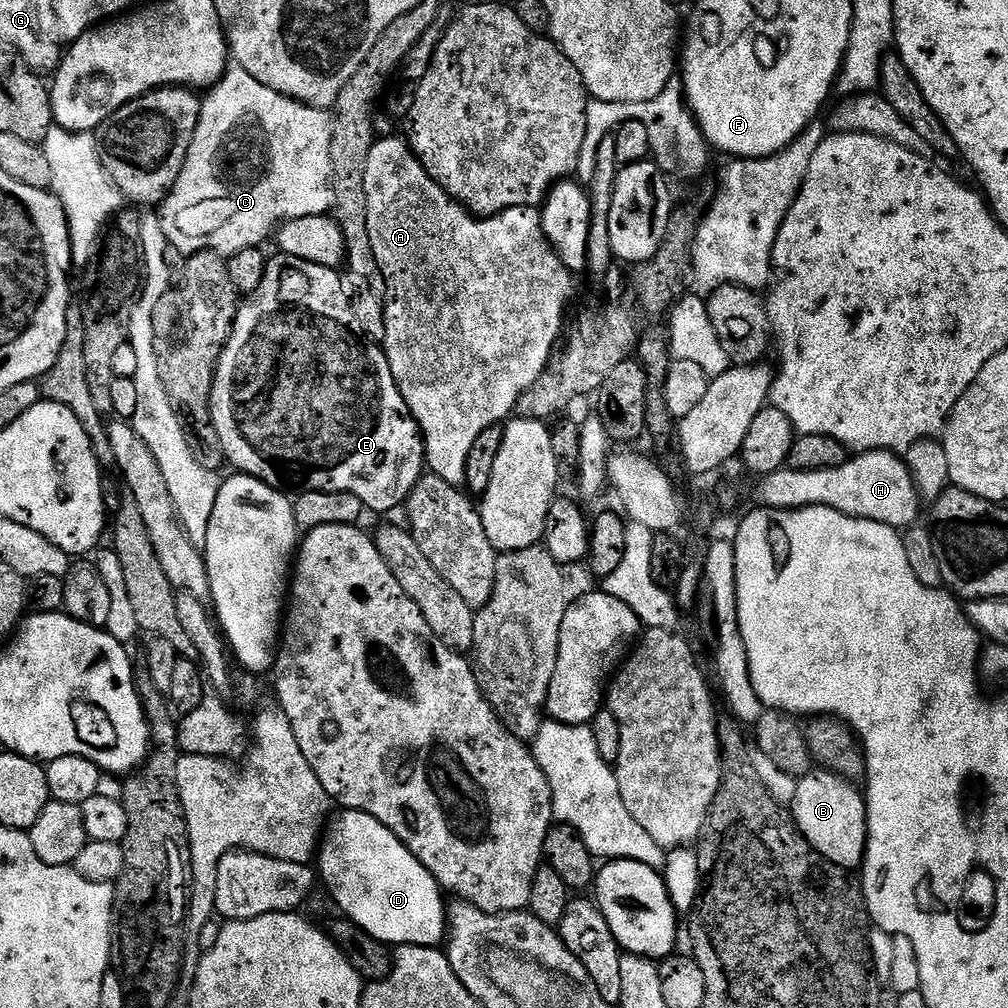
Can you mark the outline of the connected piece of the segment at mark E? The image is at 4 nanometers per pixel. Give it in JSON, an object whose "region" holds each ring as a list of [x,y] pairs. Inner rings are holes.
{"region":[[[272,256],[265,266],[261,284],[241,303],[236,313],[232,333],[222,350],[212,383],[212,425],[222,442],[225,461],[229,465],[233,464],[237,473],[258,478],[266,486],[285,494],[352,492],[364,503],[369,513],[392,512],[399,504],[401,507],[426,472],[424,437],[394,382],[394,374],[384,356],[383,347],[371,348],[367,343],[371,344],[360,327],[360,321],[355,318],[352,301],[343,289],[341,273],[337,269],[318,266],[314,262],[302,262],[302,258],[293,256]]]}

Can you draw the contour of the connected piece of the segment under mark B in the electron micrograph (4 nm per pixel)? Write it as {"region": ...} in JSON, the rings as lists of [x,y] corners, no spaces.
{"region":[[[813,770],[807,776],[797,779],[794,802],[790,805],[792,819],[800,827],[801,834],[810,842],[810,846],[822,858],[826,858],[830,863],[838,865],[840,868],[849,870],[859,869],[864,862],[864,847],[868,844],[868,806],[866,796],[860,792],[855,783],[844,780],[840,776],[835,776],[832,772],[823,770]]]}

